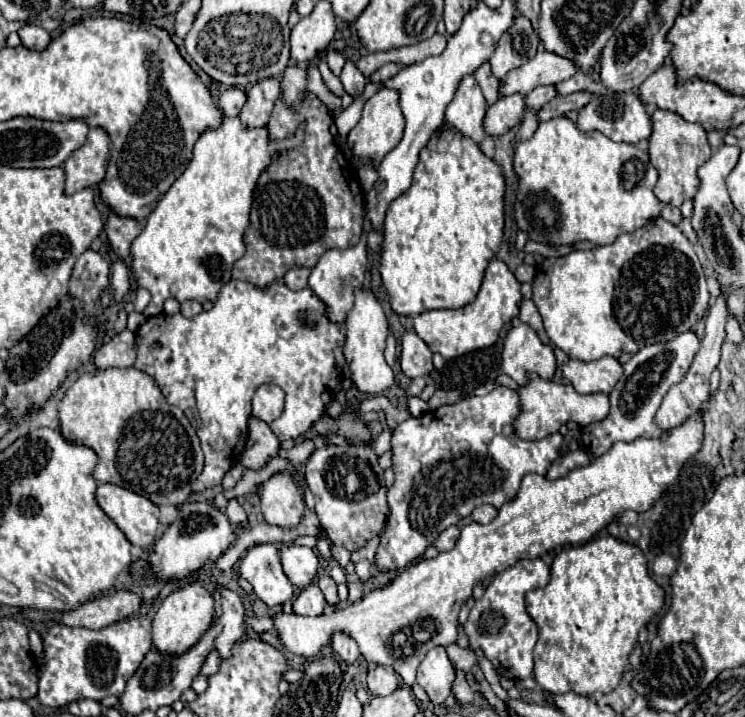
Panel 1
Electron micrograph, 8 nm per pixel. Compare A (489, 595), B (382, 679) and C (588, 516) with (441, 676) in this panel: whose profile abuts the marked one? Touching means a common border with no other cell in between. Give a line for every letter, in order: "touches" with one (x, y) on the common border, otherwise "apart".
A: apart
B: apart
C: touches (427, 653)

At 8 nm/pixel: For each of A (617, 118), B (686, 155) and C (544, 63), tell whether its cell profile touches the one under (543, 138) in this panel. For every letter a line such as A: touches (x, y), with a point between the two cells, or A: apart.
A: touches (603, 134)
B: touches (656, 180)
C: apart

